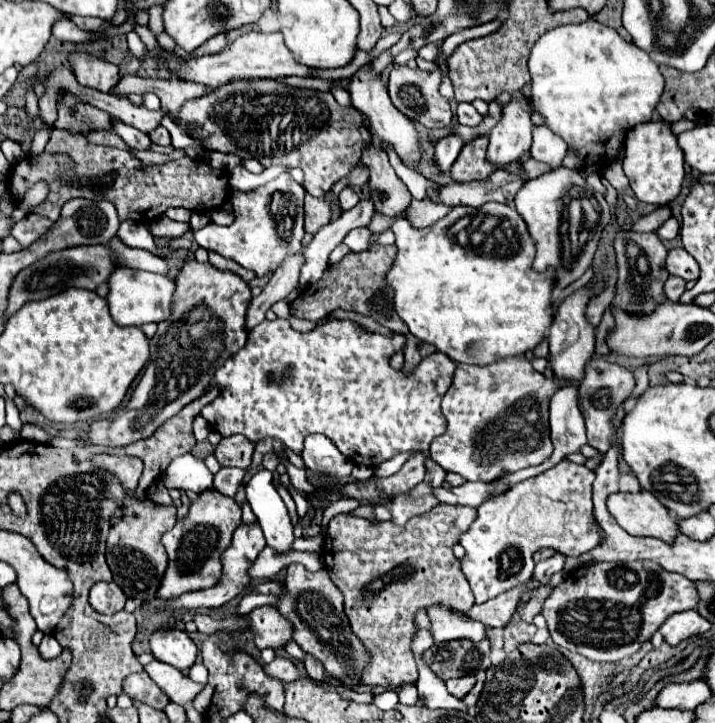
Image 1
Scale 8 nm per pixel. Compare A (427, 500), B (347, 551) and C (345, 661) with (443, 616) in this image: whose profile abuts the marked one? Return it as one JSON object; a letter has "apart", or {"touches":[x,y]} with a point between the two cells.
{"A":"apart","B":{"touches":[446,606]},"C":"apart"}

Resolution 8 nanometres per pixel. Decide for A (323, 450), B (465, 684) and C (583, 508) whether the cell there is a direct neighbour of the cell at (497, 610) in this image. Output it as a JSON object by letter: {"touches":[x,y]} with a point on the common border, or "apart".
{"A":"apart","B":"apart","C":{"touches":[502,591]}}

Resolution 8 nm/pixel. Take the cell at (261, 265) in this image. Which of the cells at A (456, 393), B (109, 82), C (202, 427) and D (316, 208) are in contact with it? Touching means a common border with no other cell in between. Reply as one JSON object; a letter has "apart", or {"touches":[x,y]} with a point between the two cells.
{"A":"apart","B":"apart","C":"apart","D":{"touches":[303,212]}}

